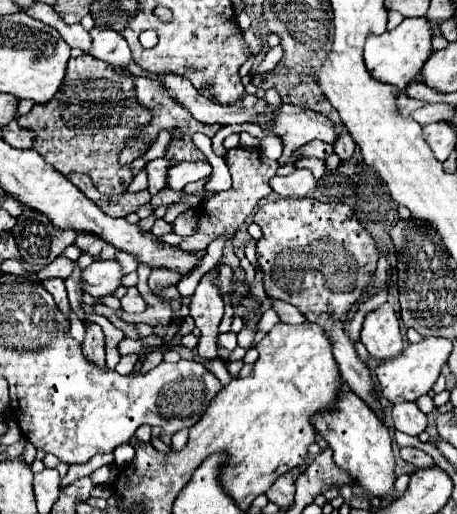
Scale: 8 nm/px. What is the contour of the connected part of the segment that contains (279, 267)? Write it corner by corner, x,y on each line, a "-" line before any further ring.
306,197
304,199
268,201
254,215
254,223
260,225
260,229
262,229
262,239
256,245
256,253
258,253
258,265
264,271
266,295
270,299
280,299
284,303
294,305
310,323
316,323
326,331
326,335
332,343
334,359
340,367
340,375
350,385
350,389
376,413
376,417
380,421
384,421
384,411
380,407
380,401
376,399
376,395
372,395
374,383
370,377
370,369
356,355
356,349
354,349
352,341
348,339
348,335
344,333
344,325
342,325
348,319
352,305
360,299
362,291
366,289
370,275
376,271
378,249
374,245
374,239
360,225
358,217
354,215
354,211
348,205
344,205
344,203
328,205
328,203
320,203
316,199
306,199

